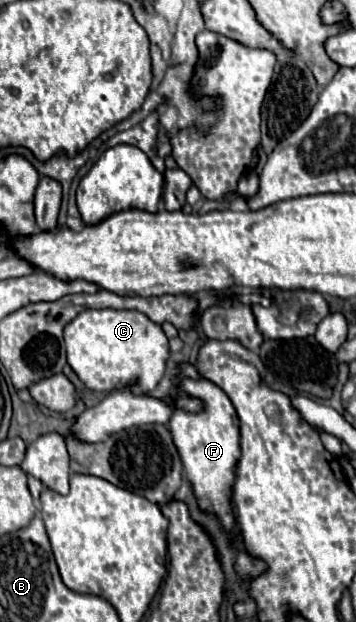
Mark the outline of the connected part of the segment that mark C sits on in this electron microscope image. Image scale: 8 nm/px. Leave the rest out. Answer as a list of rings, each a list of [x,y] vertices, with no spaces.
[[[86,309],[80,313],[68,327],[64,329],[64,339],[68,345],[68,363],[74,369],[74,373],[80,377],[80,381],[92,389],[92,391],[118,391],[118,387],[128,387],[136,395],[150,393],[156,389],[158,381],[162,379],[166,371],[168,361],[168,339],[162,331],[162,327],[154,321],[150,321],[140,311],[116,311],[116,309]]]

